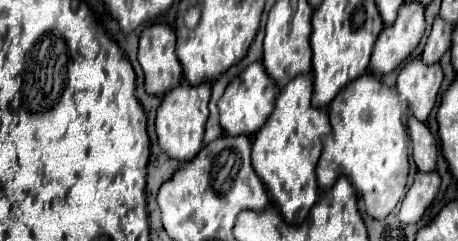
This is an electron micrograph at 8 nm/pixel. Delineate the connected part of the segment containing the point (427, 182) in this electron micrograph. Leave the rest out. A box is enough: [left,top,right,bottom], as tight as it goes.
[400,172,440,224]

